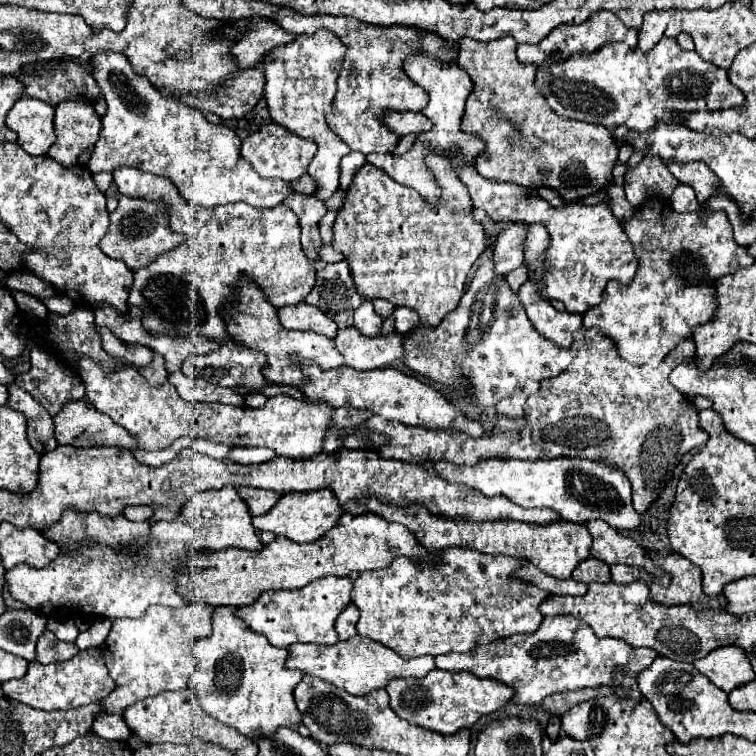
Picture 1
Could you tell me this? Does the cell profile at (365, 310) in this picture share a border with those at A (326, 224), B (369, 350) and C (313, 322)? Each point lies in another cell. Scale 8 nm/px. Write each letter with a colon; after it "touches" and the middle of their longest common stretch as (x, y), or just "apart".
A: apart
B: touches (364, 334)
C: apart

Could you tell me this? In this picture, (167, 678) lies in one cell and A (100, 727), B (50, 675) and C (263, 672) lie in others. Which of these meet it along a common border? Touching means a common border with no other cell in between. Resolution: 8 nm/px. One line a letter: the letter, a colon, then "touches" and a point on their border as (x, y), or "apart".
A: touches (112, 713)
B: touches (108, 673)
C: touches (195, 642)

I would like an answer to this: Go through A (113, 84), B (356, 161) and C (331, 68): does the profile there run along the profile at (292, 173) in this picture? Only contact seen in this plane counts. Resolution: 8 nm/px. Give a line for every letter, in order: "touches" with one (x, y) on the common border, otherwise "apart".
A: touches (255, 171)
B: apart
C: touches (300, 137)

